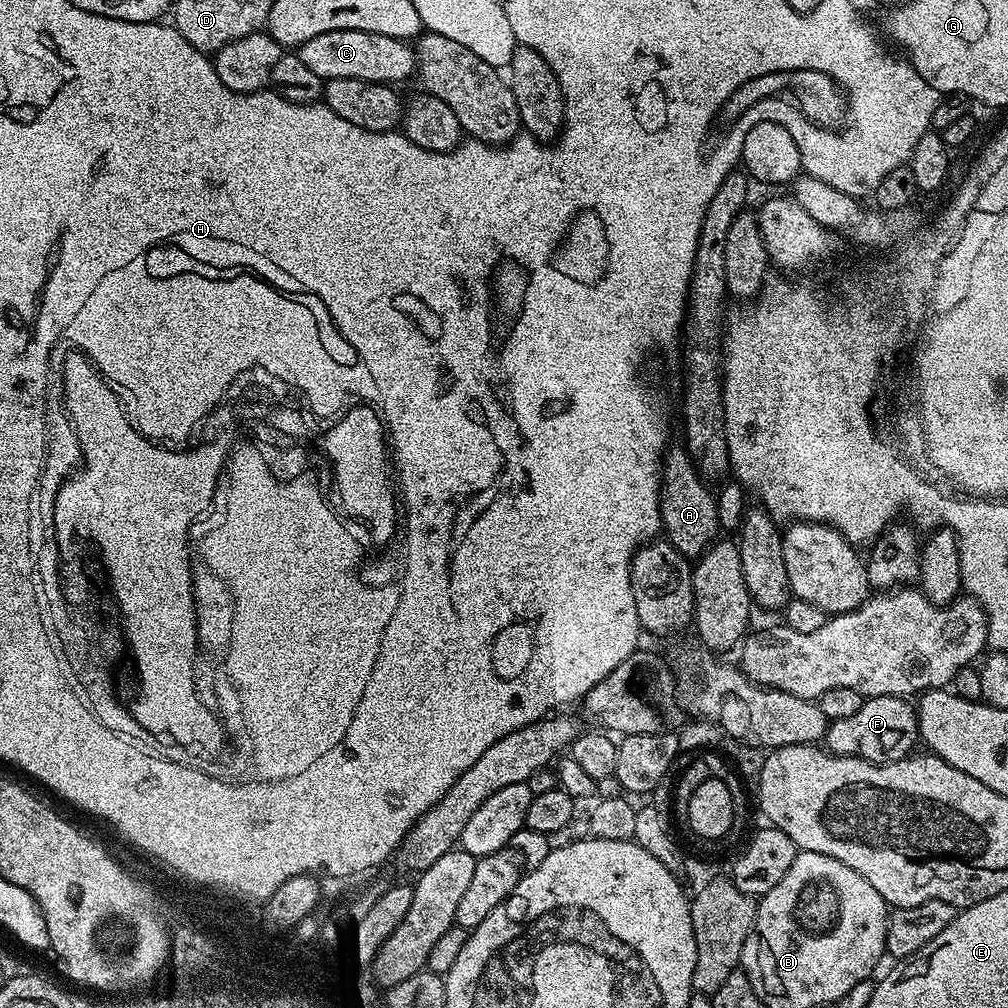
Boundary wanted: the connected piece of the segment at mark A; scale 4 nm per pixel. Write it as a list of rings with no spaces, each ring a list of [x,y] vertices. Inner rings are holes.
[[[669,451],[662,460],[662,487],[660,489],[662,532],[668,543],[674,545],[684,556],[696,558],[717,539],[721,531],[716,496],[713,489],[708,489],[711,487],[704,477],[696,471],[687,451],[671,452]]]

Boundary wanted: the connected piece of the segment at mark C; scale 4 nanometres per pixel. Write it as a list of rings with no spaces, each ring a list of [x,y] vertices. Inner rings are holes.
[[[330,30],[310,38],[298,49],[300,61],[320,80],[336,78],[362,79],[391,86],[399,80],[413,79],[416,54],[411,43],[386,34],[370,34],[366,30]]]

